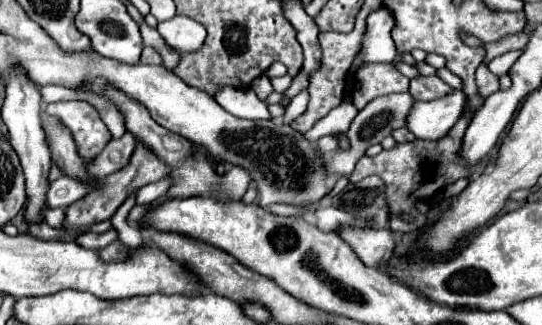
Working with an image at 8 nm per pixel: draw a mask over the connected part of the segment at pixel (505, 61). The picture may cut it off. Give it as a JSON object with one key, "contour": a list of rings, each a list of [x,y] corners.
{"contour":[[[509,51],[507,53],[503,53],[503,55],[495,57],[495,59],[491,59],[487,64],[487,67],[489,68],[489,71],[491,71],[491,73],[495,73],[495,75],[507,75],[507,71],[509,71],[511,63],[513,63],[519,55],[521,55],[521,51]]]}

